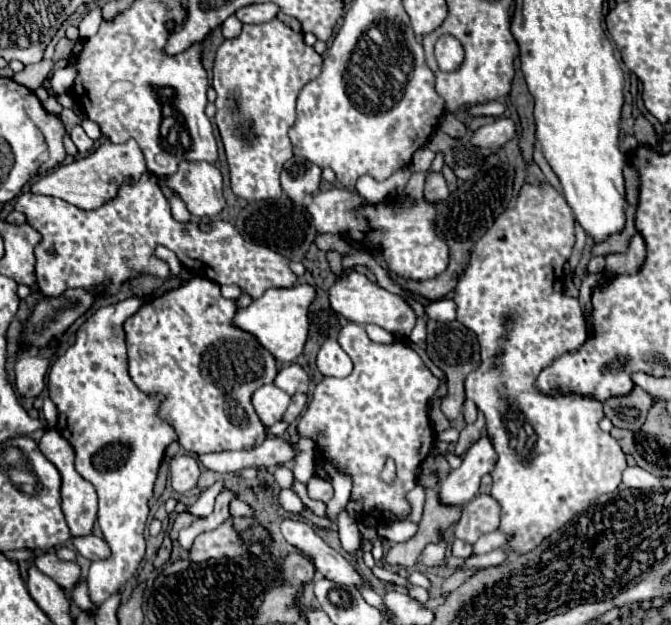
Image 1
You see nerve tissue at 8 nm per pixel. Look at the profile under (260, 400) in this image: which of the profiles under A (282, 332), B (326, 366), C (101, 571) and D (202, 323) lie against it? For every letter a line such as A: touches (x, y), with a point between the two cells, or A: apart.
A: apart
B: apart
C: apart
D: touches (254, 408)

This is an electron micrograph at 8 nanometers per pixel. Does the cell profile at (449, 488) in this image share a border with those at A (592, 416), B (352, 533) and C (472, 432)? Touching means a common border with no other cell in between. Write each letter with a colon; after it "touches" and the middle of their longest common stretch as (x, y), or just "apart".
A: touches (494, 451)
B: apart
C: touches (473, 442)

